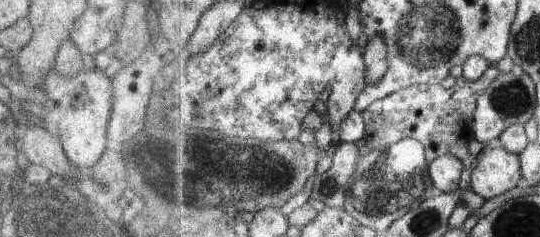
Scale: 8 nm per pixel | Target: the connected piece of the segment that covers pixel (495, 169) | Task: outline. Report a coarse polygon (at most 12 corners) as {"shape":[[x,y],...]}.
{"shape":[[484,145],[470,189],[486,201],[523,185],[520,157]]}

